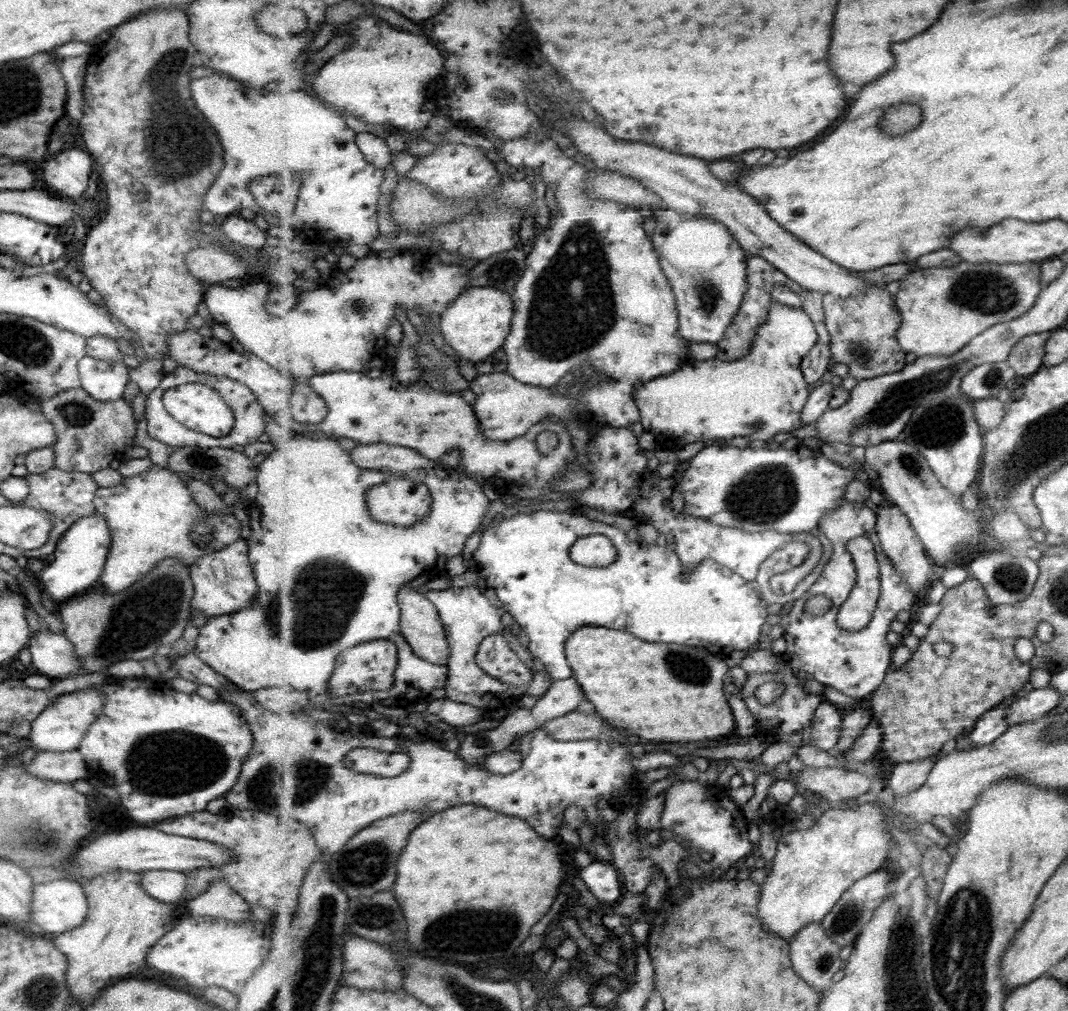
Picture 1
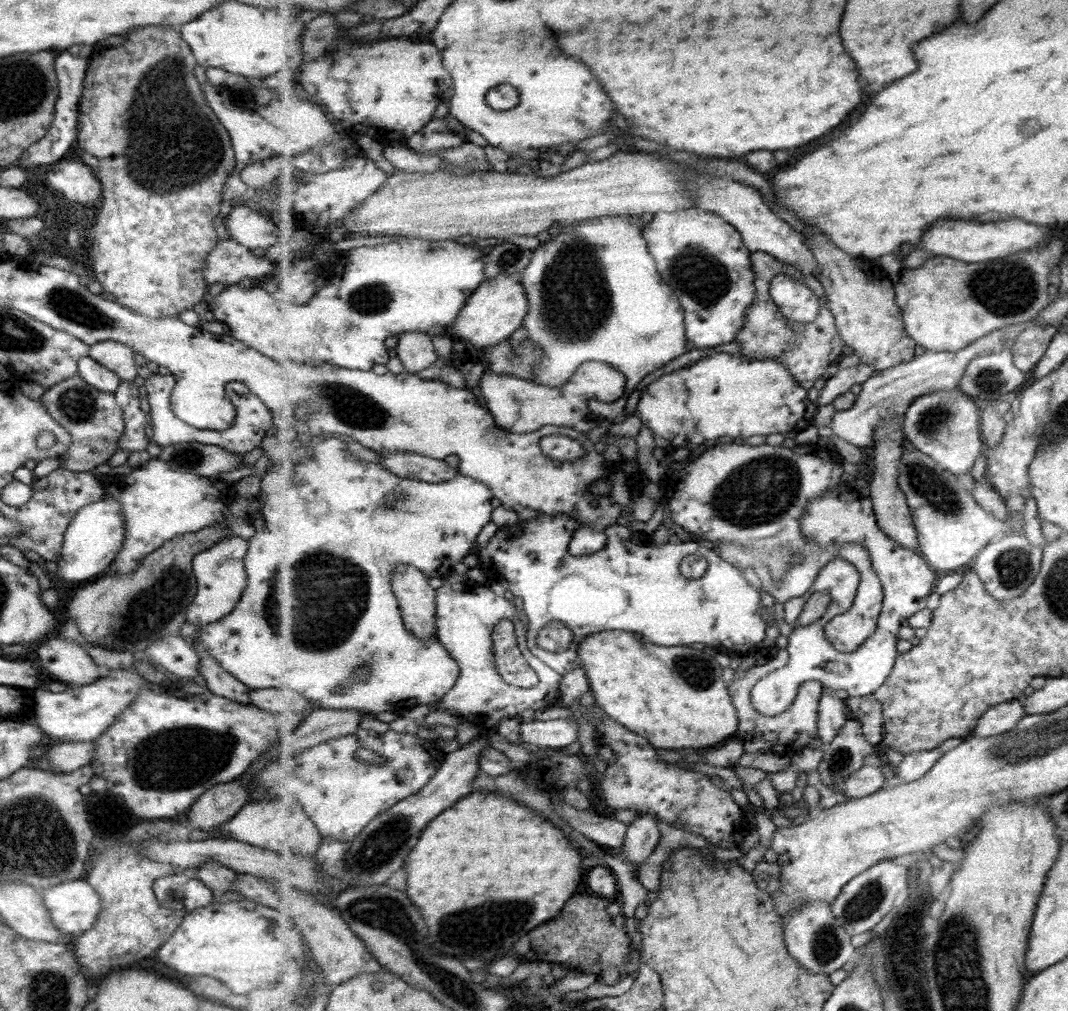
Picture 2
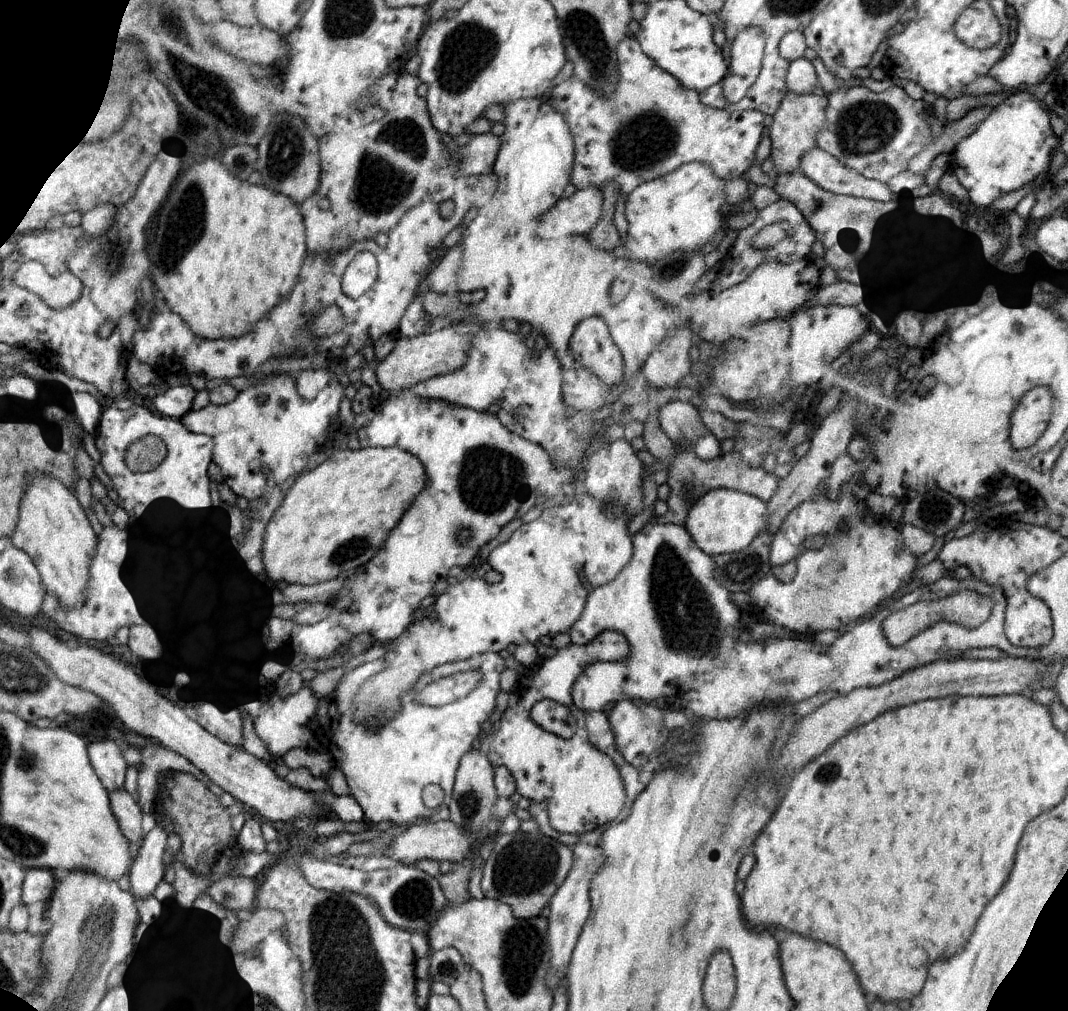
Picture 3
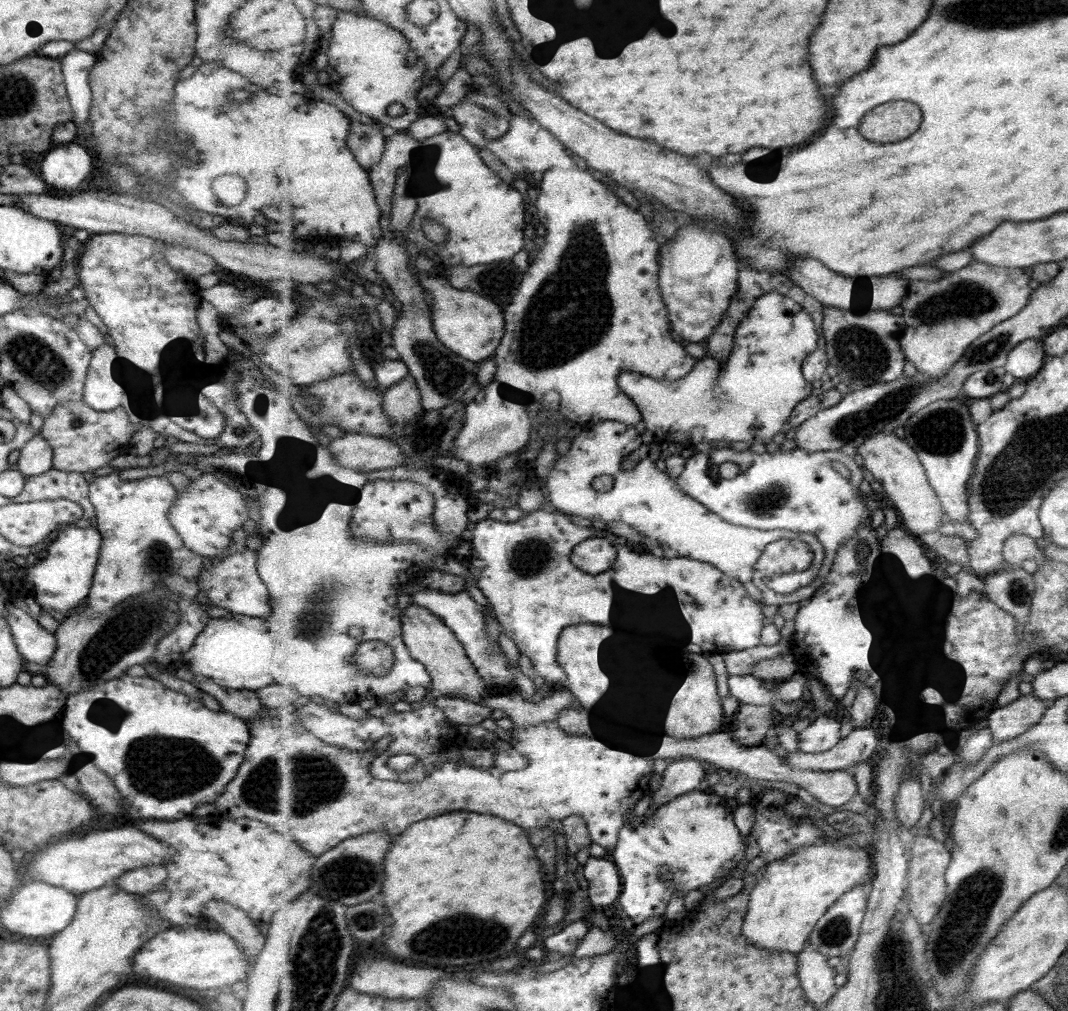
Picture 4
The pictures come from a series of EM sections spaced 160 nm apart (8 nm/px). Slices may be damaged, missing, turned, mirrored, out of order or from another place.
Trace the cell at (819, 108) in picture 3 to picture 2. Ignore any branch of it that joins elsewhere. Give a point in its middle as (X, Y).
(93, 419)

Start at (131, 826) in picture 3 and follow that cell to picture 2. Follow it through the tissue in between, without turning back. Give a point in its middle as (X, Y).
(1060, 692)

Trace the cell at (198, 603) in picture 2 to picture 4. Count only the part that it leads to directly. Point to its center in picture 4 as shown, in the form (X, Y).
(233, 584)

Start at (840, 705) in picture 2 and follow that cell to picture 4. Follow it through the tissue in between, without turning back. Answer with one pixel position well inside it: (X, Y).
(824, 735)

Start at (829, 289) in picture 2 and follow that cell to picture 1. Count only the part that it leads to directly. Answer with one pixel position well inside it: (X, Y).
(865, 330)

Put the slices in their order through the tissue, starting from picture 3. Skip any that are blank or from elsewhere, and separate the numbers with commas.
3, 4, 1, 2

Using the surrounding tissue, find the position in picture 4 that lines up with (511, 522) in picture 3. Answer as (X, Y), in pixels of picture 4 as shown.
(559, 519)

